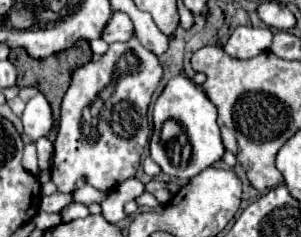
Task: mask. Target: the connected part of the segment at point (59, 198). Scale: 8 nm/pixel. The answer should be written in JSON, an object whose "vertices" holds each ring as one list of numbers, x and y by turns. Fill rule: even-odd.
{"vertices":[[52,194,52,196,44,196,40,202,40,210,44,212,60,212,68,202,72,200,72,194]]}

